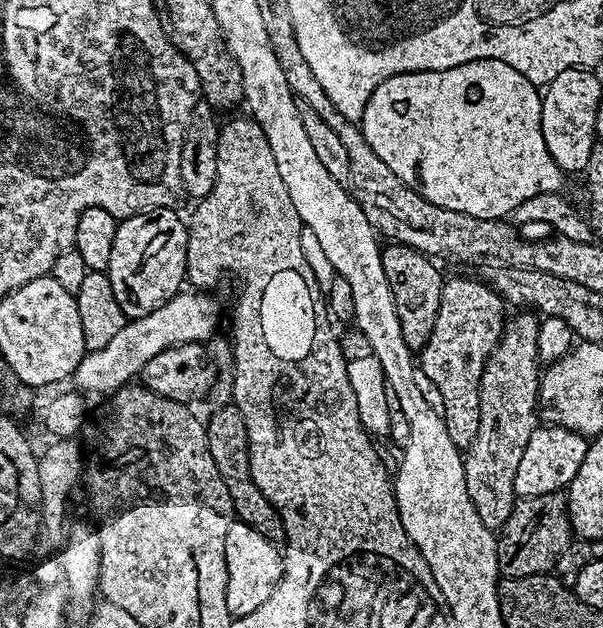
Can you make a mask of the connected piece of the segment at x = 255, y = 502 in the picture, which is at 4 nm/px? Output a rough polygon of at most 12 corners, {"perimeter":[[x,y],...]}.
{"perimeter":[[234,404],[204,431],[232,513],[284,542],[284,521],[250,476],[246,420]]}

